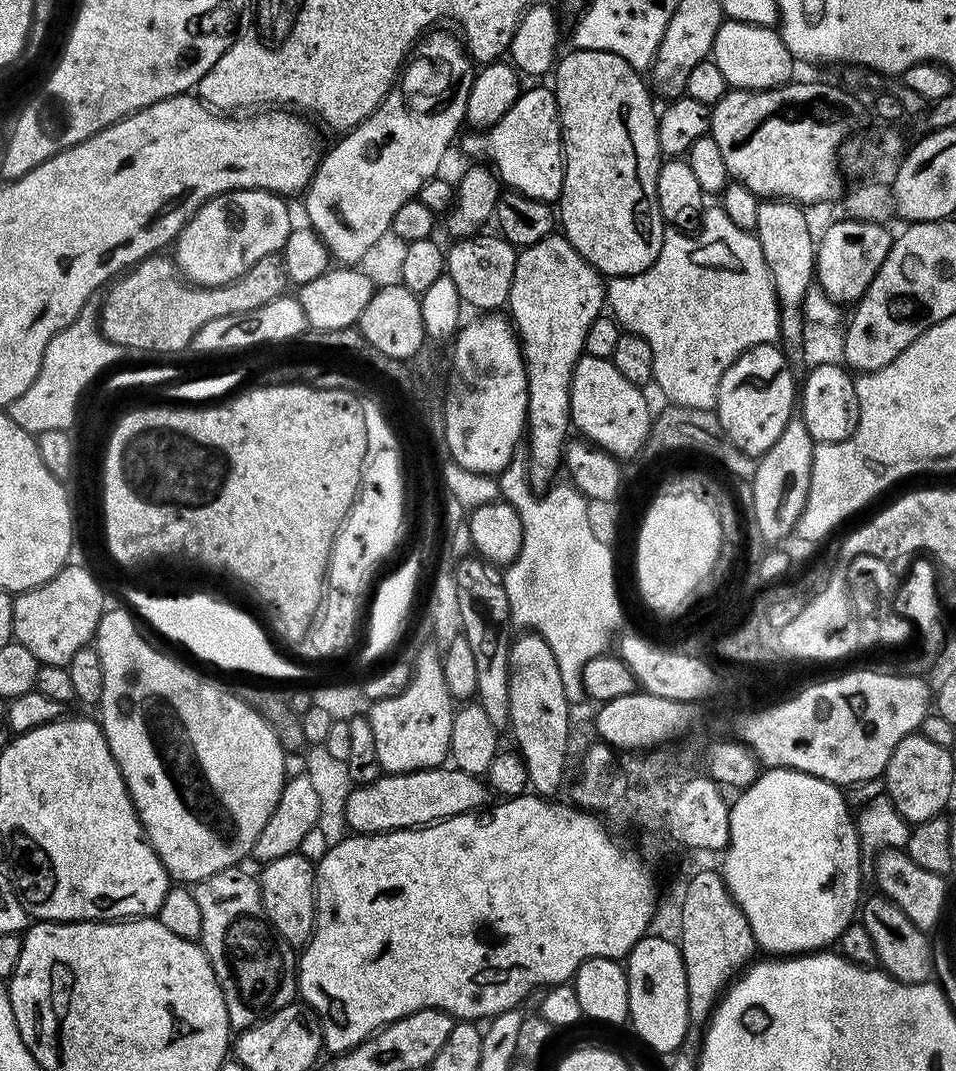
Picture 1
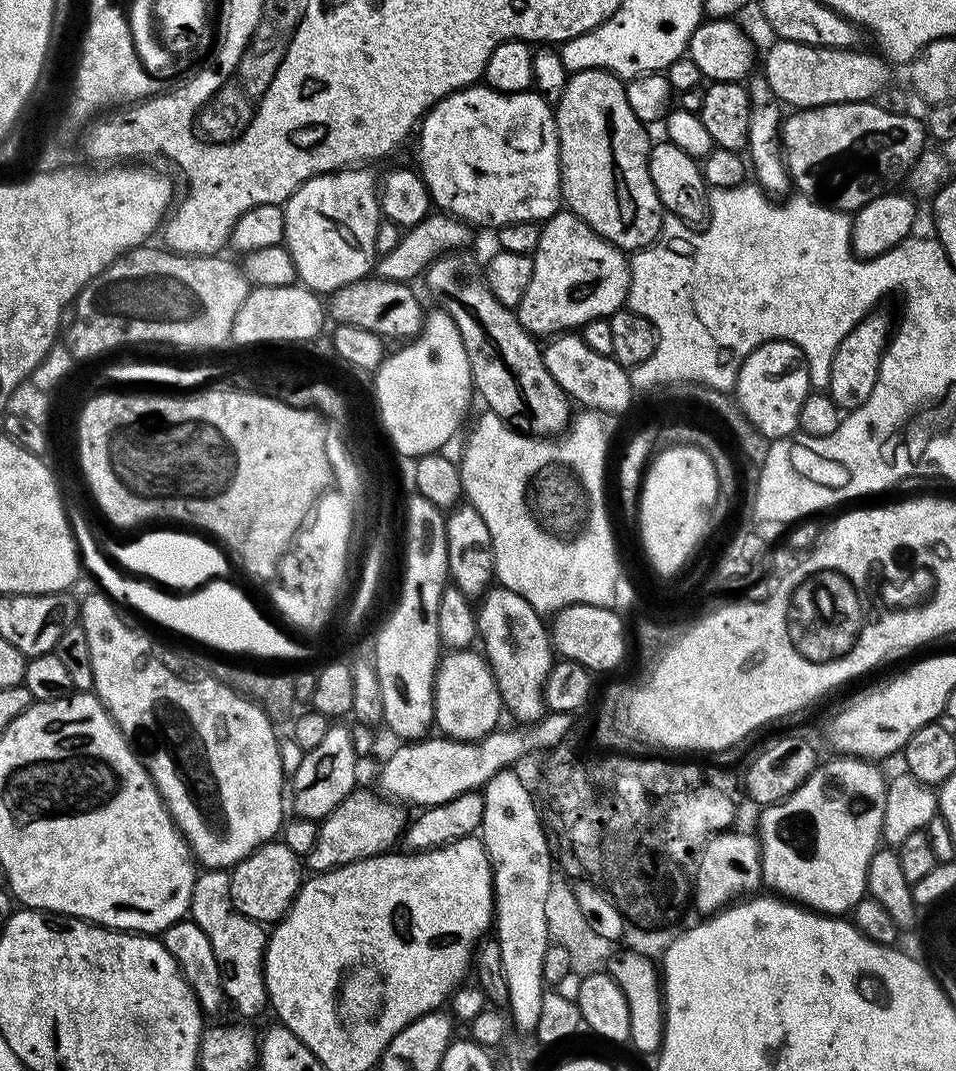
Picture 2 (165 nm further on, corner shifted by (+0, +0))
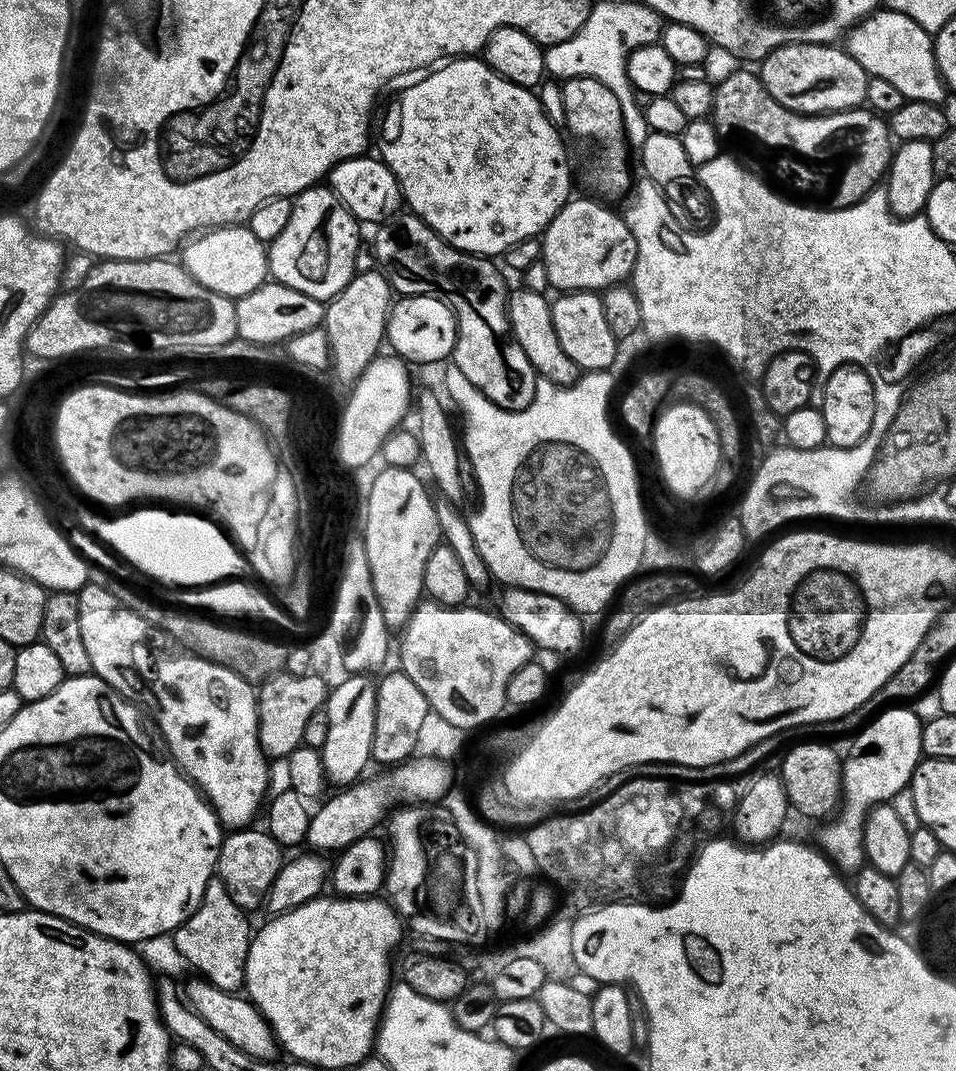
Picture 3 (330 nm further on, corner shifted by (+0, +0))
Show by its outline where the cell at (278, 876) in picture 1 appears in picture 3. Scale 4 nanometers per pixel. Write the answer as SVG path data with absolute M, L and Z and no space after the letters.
M251 826L232 830L220 841L215 875L224 883L226 890L230 890L230 898L234 898L240 908L253 910L265 903L274 878L278 878L278 870L286 863L283 854L280 843L268 832L259 832Z

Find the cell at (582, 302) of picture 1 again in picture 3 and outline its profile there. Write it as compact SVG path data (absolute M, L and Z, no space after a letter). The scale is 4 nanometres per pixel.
M591 198L592 200L576 199L569 199L542 233L542 262L546 266L549 285L553 289L560 288L556 290L561 293L599 293L614 284L625 283L631 277L632 267L636 264L636 243L630 226L624 221L623 215L619 211L615 212L612 209L615 207L609 206L607 203L596 198Z

